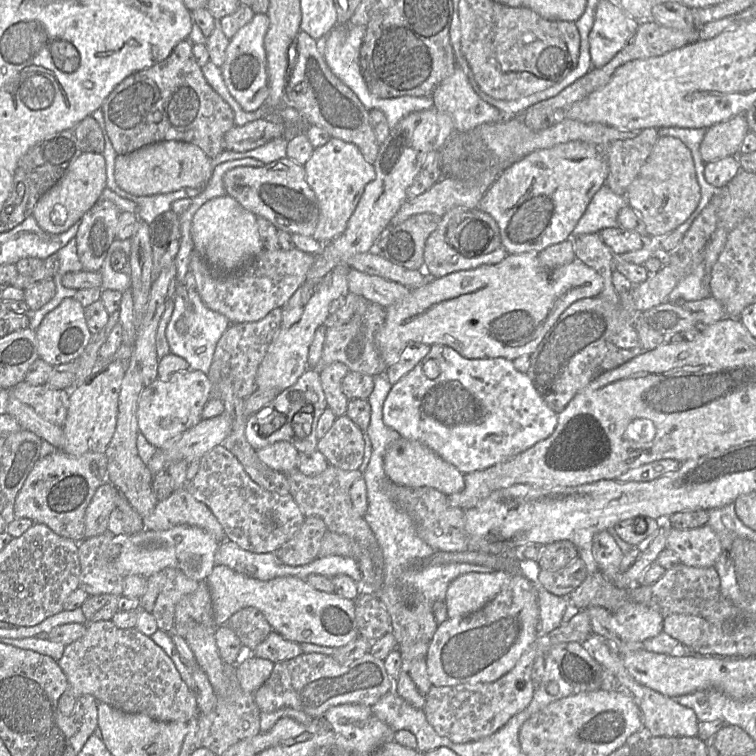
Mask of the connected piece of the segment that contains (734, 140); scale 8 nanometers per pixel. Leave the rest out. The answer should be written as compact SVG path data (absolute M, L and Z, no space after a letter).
M744 114L734 116L706 129L700 151L705 163L728 156L738 156L740 147L749 132Z

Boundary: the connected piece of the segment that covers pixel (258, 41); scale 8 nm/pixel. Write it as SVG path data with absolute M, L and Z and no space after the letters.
M255 14L252 20L230 39L226 58L220 67L224 82L242 109L254 112L262 107L269 96L267 57L264 38L269 29L268 14Z

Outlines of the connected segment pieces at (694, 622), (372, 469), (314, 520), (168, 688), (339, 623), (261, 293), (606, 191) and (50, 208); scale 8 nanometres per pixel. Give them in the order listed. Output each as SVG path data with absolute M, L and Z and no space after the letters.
M671 614L664 618L663 631L689 649L702 635L704 617L688 614Z
M382 374L372 377L374 389L367 399L371 406L371 418L366 430L372 444L372 455L363 474L367 487L367 509L363 518L373 531L383 552L385 560L384 585L400 585L413 589L422 594L433 605L436 601L445 601L449 584L458 576L470 572L491 573L495 570L491 567L468 563L413 567L419 561L430 557L435 550L418 536L411 517L398 508L386 493L386 482L389 479L384 471L384 456L387 448L399 439L400 435L395 430L388 428L384 424L382 417L383 404L392 384Z
M305 517L296 534L273 551L276 559L289 566L301 566L314 561L319 556L322 537L327 531L320 517Z
M112 620L87 622L86 633L66 645L63 656L57 662L68 679L68 688L58 701L64 716L73 712L76 698L89 694L98 702L104 702L125 713L145 714L163 722L188 723L200 714L193 691L185 684L171 658L149 636L134 628L118 628Z
M215 565L206 582L210 590L216 626L224 625L237 611L246 607L254 607L263 614L273 631L279 633L285 639L298 644L312 643L320 646L340 648L347 645L358 635L354 600L343 598L334 592L318 591L301 578L282 576L262 581L238 573L225 565Z
M296 248L285 251L282 249L264 250L241 268L228 273L220 273L214 270L205 259L193 250L189 271L193 274L197 292L204 305L210 310L227 317L231 324L257 322L263 319L270 311L282 308L297 289L305 282L306 276L314 264L316 255L305 253Z
M604 185L591 199L571 237L600 233L605 228L620 227L617 220L618 214L626 205L628 205L626 196L617 195Z
M83 153L65 171L61 179L38 200L33 210L39 227L50 234L61 234L77 223L99 200L106 188L106 162L102 154Z

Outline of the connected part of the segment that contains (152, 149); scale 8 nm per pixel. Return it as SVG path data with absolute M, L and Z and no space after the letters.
M161 141L130 154L118 155L114 177L117 185L134 196L167 194L186 188L203 189L213 170L210 159L196 145L183 141Z

